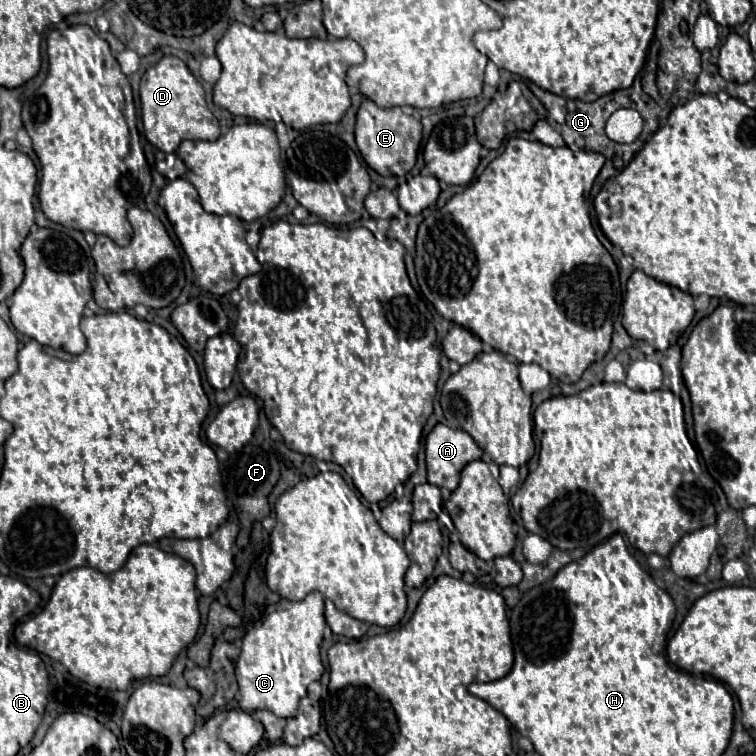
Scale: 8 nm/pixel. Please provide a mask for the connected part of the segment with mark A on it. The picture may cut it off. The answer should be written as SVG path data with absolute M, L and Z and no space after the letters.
M437 424L425 440L429 482L439 488L445 486L447 490L455 490L465 464L479 460L481 454L483 450L467 432Z

